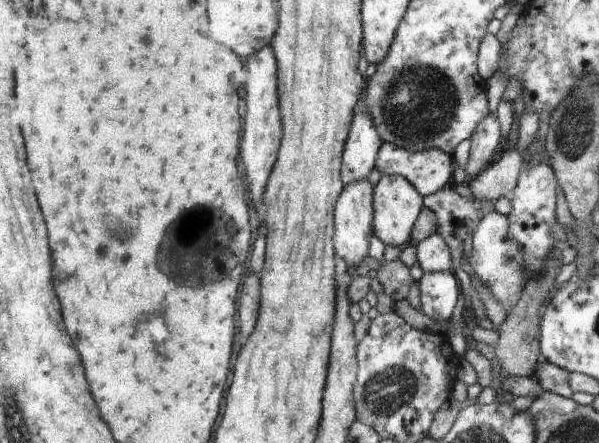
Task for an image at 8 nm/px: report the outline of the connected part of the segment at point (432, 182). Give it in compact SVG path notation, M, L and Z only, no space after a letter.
M385 142L378 150L374 168L381 175L393 174L408 179L422 196L429 196L447 184L453 174L453 160L439 149L413 152Z

